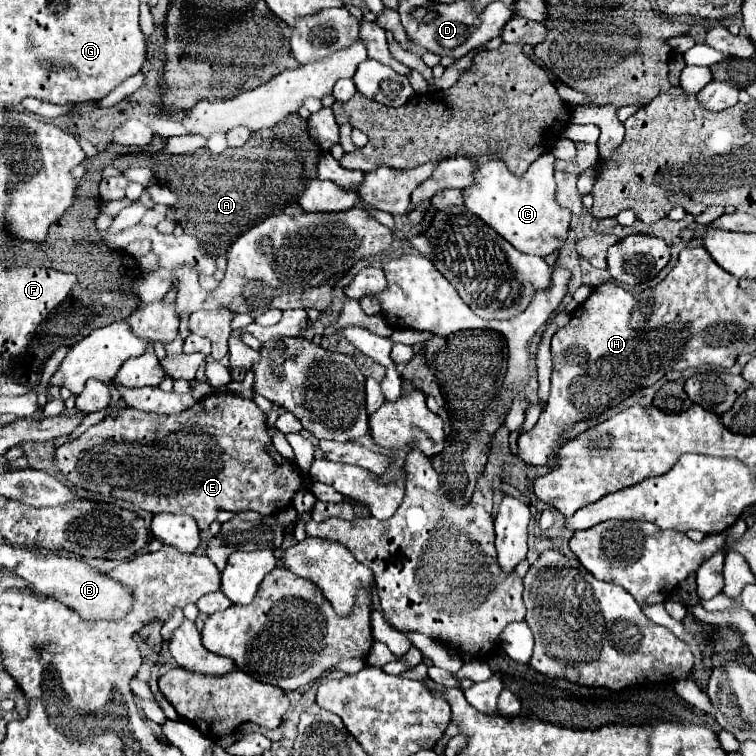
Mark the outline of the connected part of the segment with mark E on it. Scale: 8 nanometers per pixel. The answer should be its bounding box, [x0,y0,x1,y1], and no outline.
[54,393,302,531]

